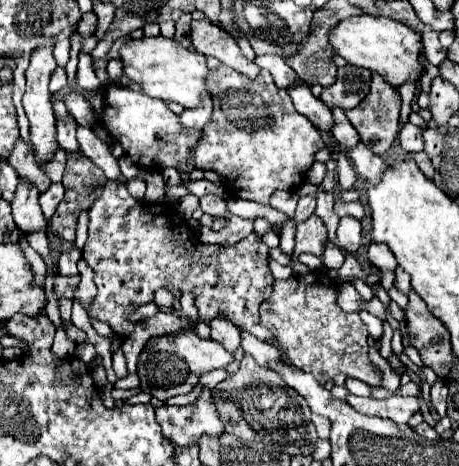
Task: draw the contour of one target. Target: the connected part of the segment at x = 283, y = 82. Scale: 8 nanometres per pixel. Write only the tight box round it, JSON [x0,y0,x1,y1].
[255,58,299,90]

